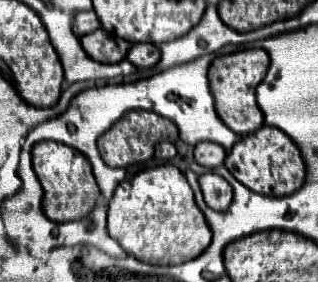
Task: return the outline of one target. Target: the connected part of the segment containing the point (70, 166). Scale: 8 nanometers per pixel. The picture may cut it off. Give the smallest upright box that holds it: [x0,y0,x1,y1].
[32,142,100,224]

